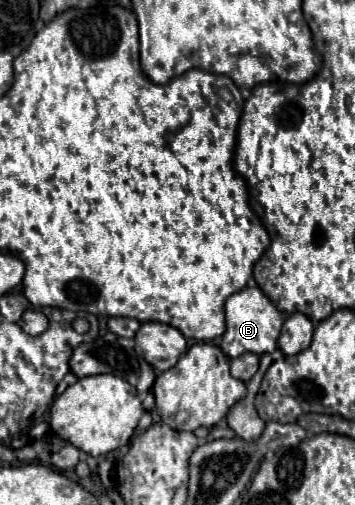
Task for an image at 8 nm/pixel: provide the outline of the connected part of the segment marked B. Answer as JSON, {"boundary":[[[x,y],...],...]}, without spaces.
{"boundary":[[[247,286],[241,292],[229,296],[225,302],[225,314],[227,314],[227,330],[221,338],[221,350],[229,358],[237,358],[245,352],[261,356],[277,348],[277,338],[283,326],[283,314],[271,304],[271,300],[257,286]]]}

